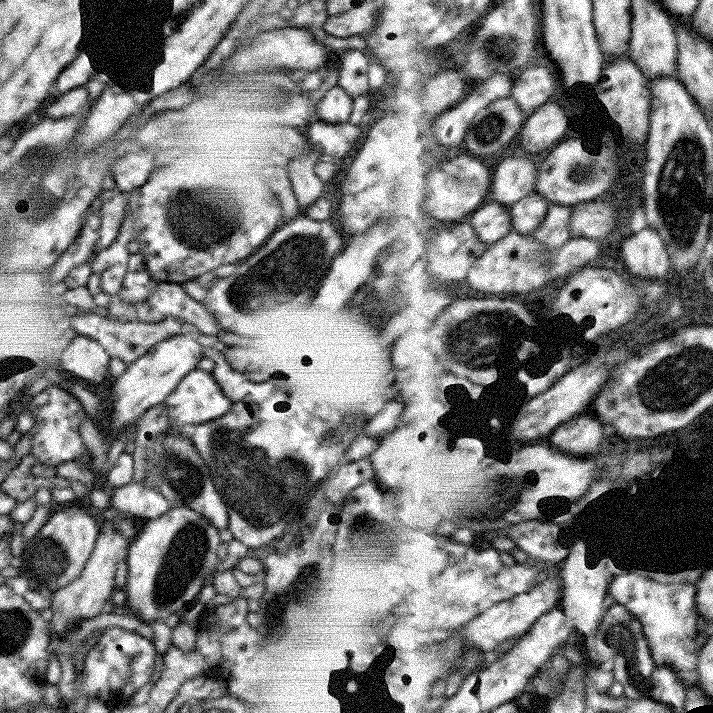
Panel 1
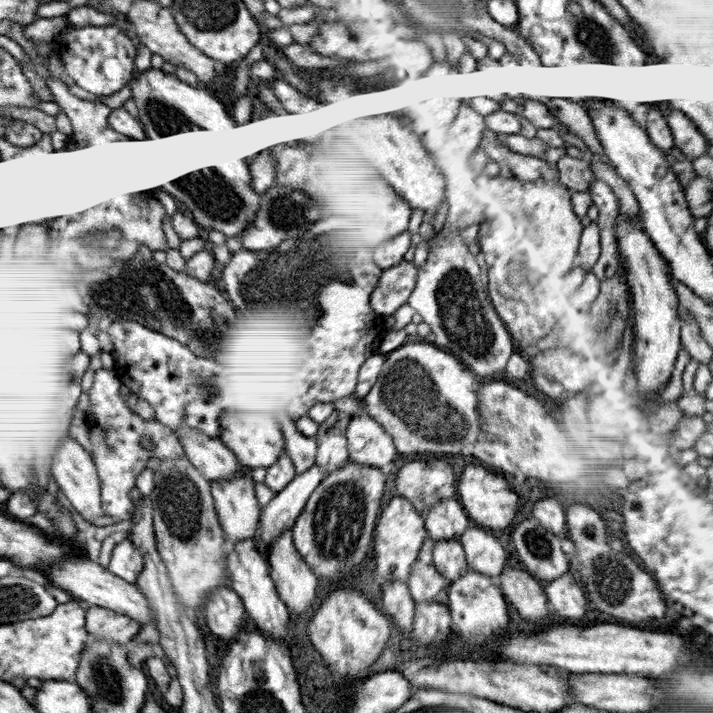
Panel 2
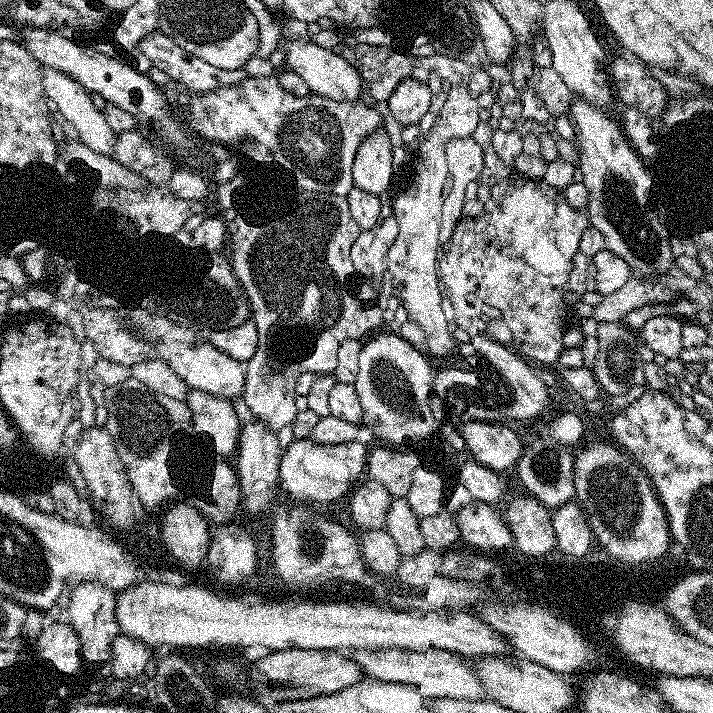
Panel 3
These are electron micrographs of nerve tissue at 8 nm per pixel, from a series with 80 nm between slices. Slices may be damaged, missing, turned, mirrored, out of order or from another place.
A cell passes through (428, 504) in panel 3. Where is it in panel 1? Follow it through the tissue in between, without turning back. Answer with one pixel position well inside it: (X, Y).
(491, 223)

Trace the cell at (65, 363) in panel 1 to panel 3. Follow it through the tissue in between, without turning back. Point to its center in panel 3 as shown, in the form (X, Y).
(409, 102)

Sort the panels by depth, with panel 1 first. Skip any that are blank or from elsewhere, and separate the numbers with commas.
1, 2, 3

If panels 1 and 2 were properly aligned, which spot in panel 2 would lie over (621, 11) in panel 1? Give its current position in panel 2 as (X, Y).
(634, 704)

